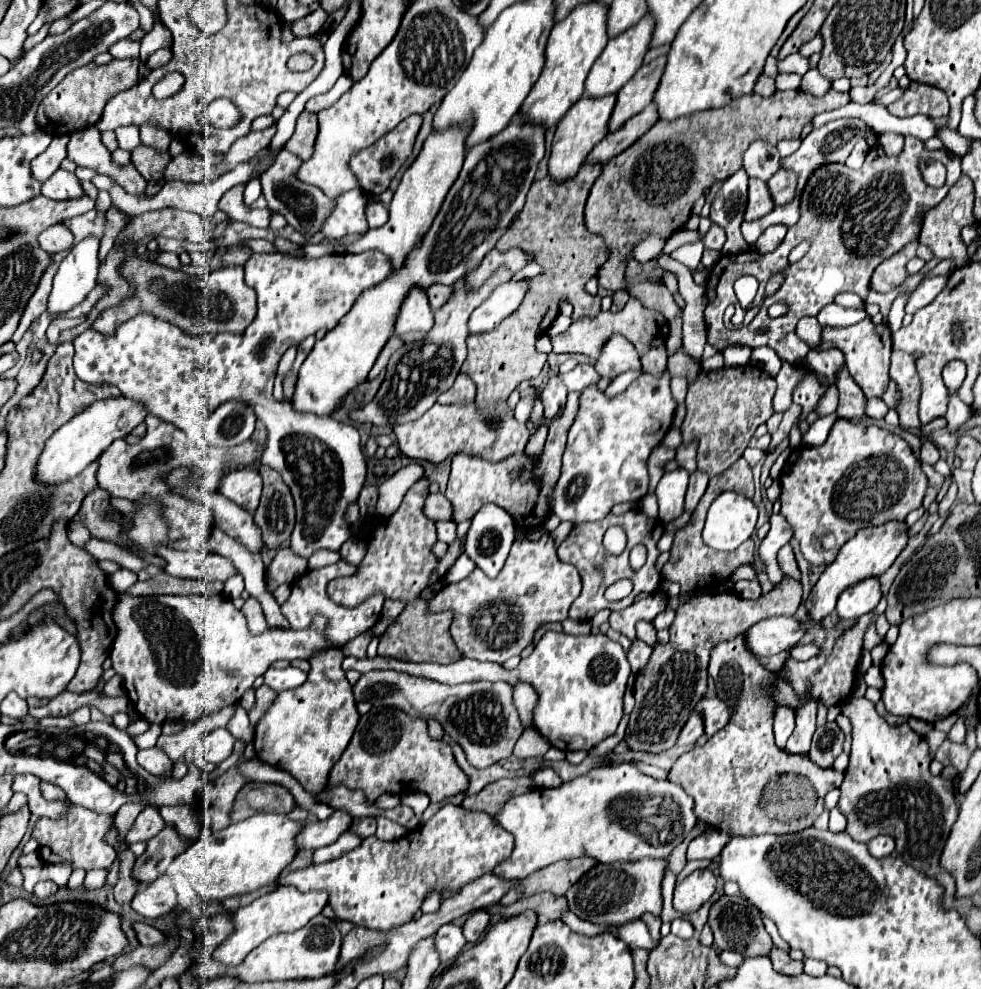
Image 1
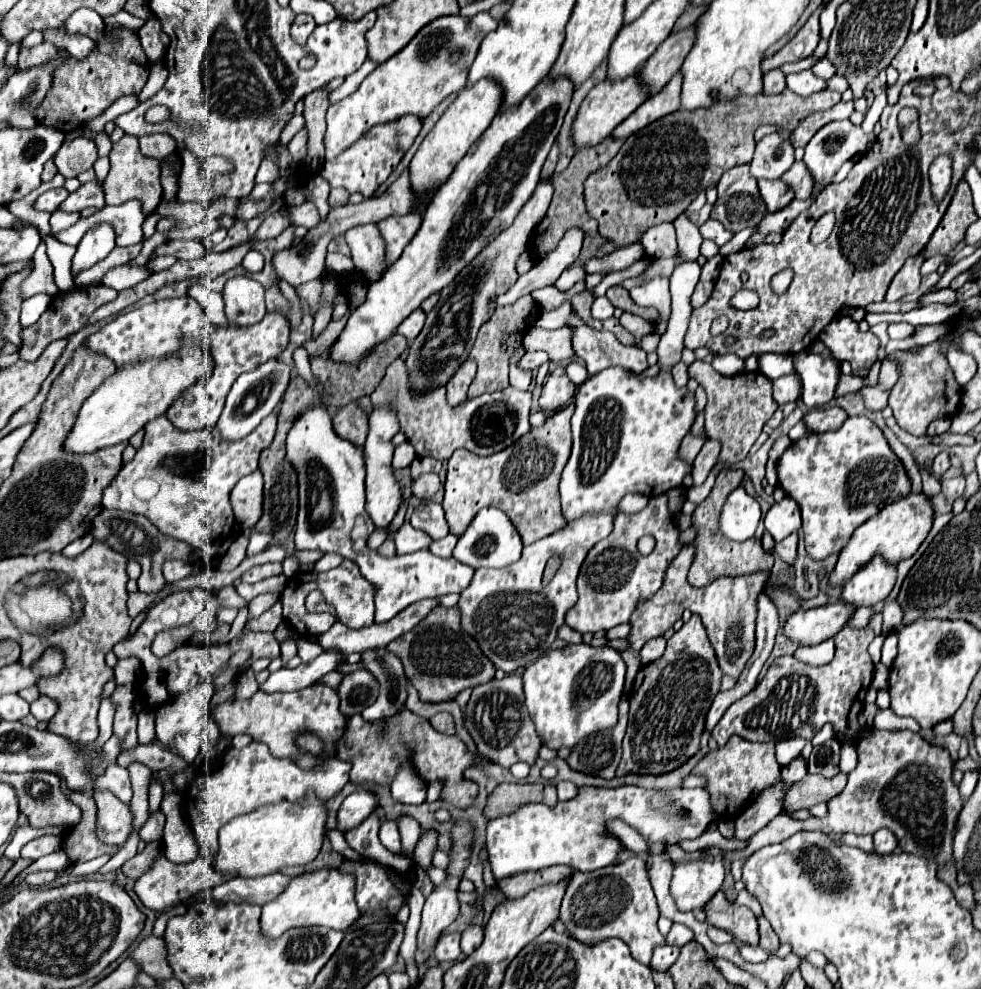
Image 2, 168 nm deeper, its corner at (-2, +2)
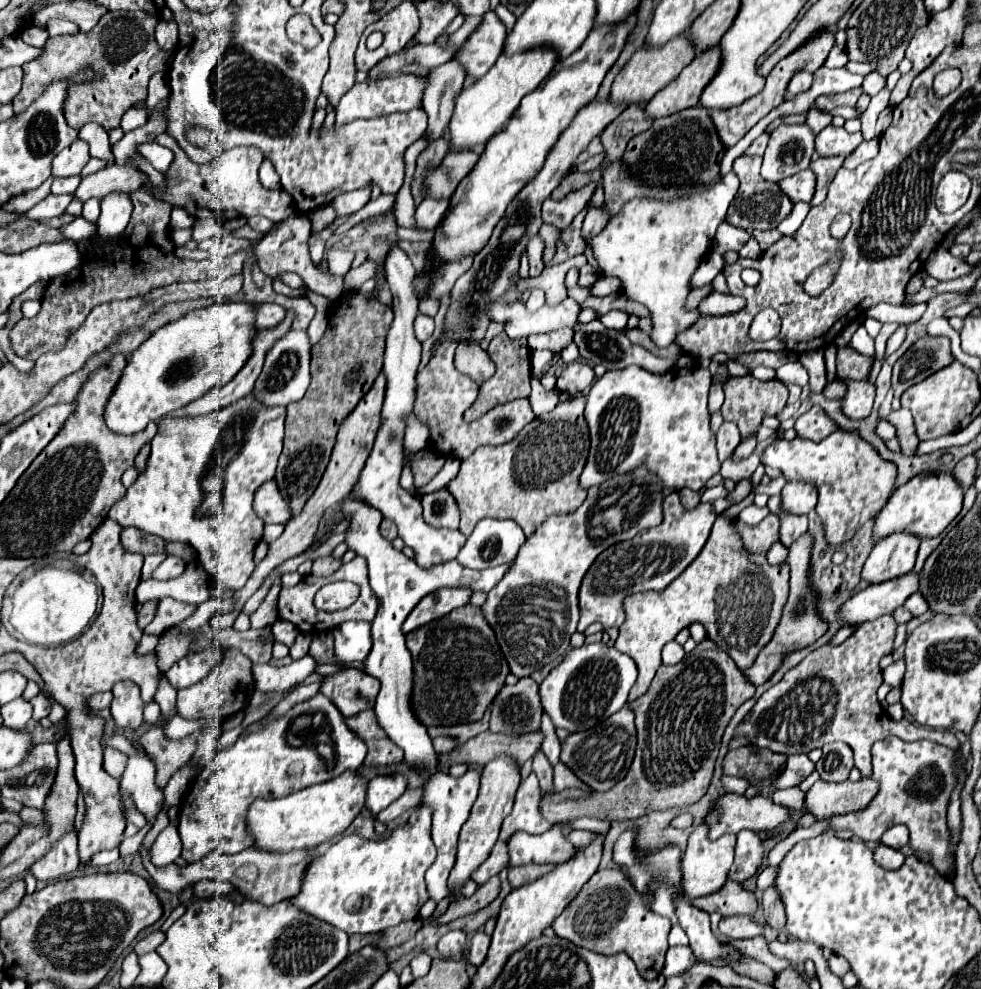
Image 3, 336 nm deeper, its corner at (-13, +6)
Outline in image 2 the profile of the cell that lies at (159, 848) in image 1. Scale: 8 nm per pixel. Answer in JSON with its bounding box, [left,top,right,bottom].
[139,812,165,840]

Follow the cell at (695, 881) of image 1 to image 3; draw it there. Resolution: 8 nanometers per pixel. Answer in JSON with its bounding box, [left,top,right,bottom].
[682,824,736,898]

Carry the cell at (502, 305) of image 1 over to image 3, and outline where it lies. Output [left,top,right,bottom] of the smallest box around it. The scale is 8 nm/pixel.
[582,206,610,238]

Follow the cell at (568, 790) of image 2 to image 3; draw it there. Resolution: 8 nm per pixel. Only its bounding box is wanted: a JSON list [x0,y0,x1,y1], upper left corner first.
[676,896,738,960]

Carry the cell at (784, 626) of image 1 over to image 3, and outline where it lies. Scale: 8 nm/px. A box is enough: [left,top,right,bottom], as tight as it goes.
[842,570,920,624]

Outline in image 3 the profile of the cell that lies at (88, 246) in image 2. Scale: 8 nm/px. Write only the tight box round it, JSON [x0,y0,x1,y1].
[96,192,132,240]

